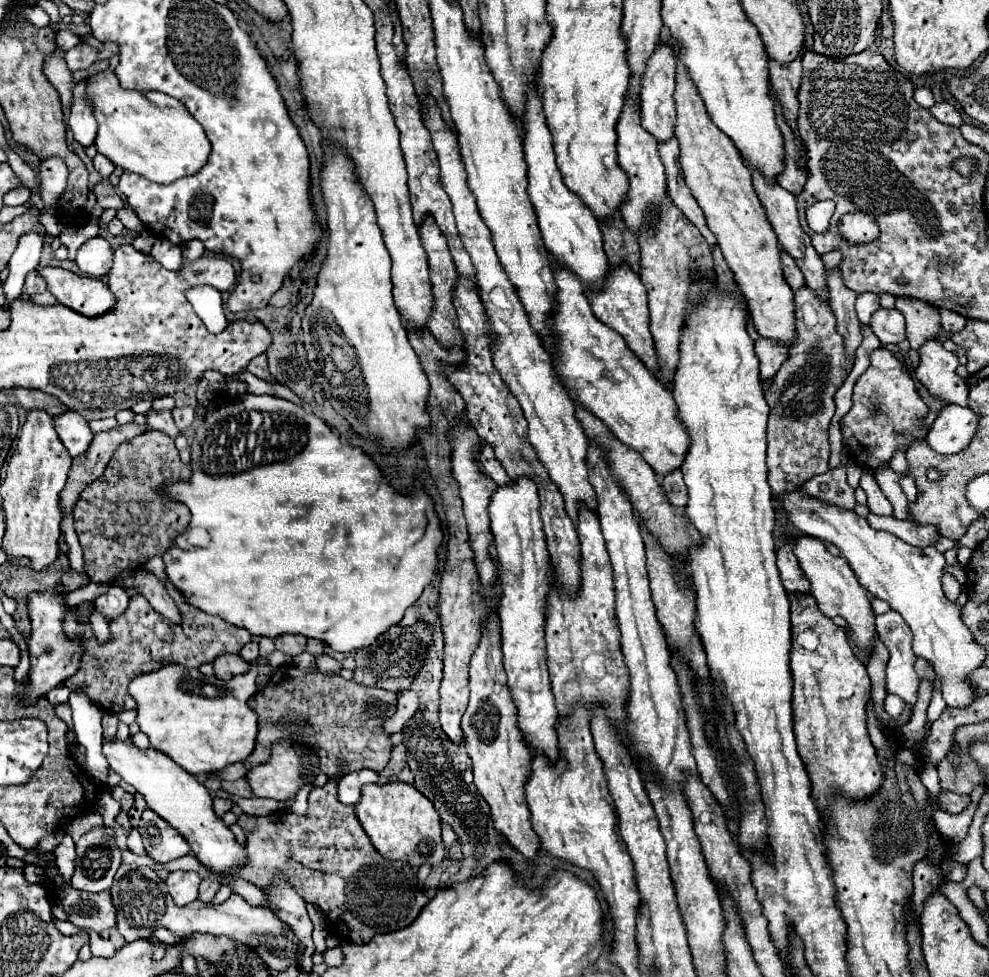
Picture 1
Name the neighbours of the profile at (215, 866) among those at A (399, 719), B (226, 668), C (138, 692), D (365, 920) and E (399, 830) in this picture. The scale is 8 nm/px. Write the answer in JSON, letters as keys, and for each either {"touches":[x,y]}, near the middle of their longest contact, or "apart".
{"A":"apart","B":"apart","C":{"touches":[173,759]},"D":{"touches":[245,860]},"E":"apart"}

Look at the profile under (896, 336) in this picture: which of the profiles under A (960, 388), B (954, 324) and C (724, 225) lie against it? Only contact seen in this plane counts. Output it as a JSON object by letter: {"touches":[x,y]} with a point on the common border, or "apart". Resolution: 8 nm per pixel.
{"A":"apart","B":"apart","C":"apart"}

